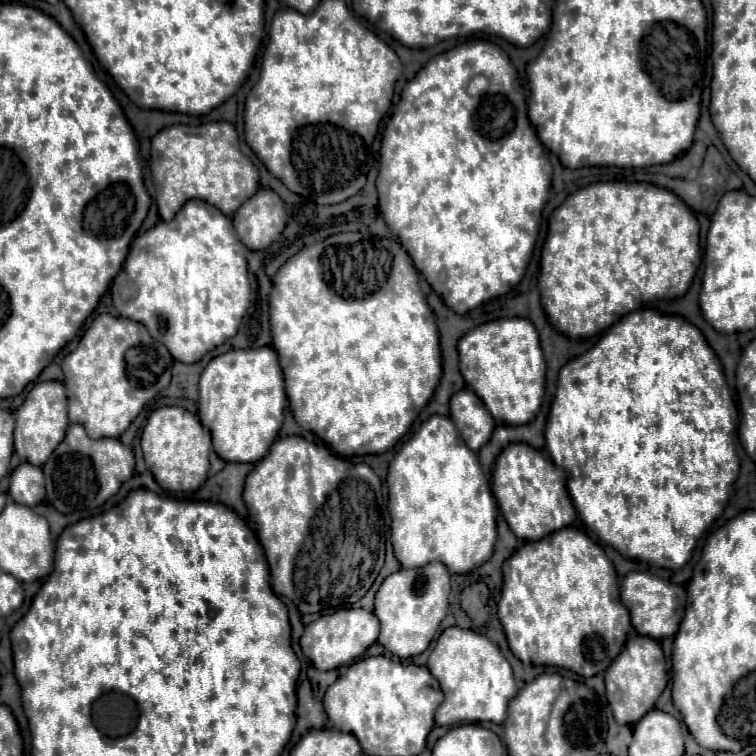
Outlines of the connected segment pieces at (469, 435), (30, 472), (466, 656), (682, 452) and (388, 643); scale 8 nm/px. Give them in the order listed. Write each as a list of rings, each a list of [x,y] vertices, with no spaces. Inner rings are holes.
[[[462,389],[452,395],[450,417],[472,451],[478,451],[482,445],[486,445],[494,431],[492,415],[472,389]]]
[[[20,463],[10,475],[10,495],[16,503],[26,507],[36,507],[44,501],[44,475],[40,467],[30,463]]]
[[[460,627],[444,629],[430,653],[428,669],[444,693],[444,703],[436,711],[436,725],[456,725],[462,721],[504,723],[508,701],[518,689],[510,663],[488,637]]]
[[[640,309],[622,317],[616,325],[612,325],[604,333],[604,337],[590,351],[568,361],[560,369],[558,391],[556,391],[556,397],[548,415],[548,423],[546,423],[546,451],[558,467],[568,471],[570,475],[568,491],[574,501],[574,507],[580,519],[590,527],[590,531],[598,535],[600,541],[614,547],[620,555],[628,559],[638,559],[638,561],[644,559],[646,563],[652,563],[656,567],[678,571],[690,559],[706,527],[712,525],[712,521],[724,511],[726,501],[728,501],[728,491],[738,477],[738,457],[734,449],[738,411],[733,394],[726,385],[720,361],[714,355],[712,347],[706,343],[704,335],[682,317],[668,317],[652,309]]]
[[[438,561],[420,569],[400,569],[388,575],[376,593],[374,613],[380,619],[378,643],[400,659],[408,659],[426,651],[438,631],[438,625],[446,617],[448,593],[450,573]]]

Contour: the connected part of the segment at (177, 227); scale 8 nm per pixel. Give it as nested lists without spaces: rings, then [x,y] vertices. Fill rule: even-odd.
[[[190,199],[170,223],[160,221],[134,239],[130,255],[110,289],[114,307],[122,317],[146,325],[154,339],[166,343],[176,361],[196,363],[208,351],[236,335],[240,321],[250,307],[246,253],[248,249],[242,247],[230,217],[206,201]]]

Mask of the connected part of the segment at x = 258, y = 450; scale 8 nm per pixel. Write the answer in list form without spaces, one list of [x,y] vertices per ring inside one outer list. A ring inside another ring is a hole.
[[[272,347],[232,349],[214,357],[200,375],[198,391],[198,415],[212,433],[218,457],[230,463],[258,463],[274,443],[284,421],[286,391],[276,351]]]

